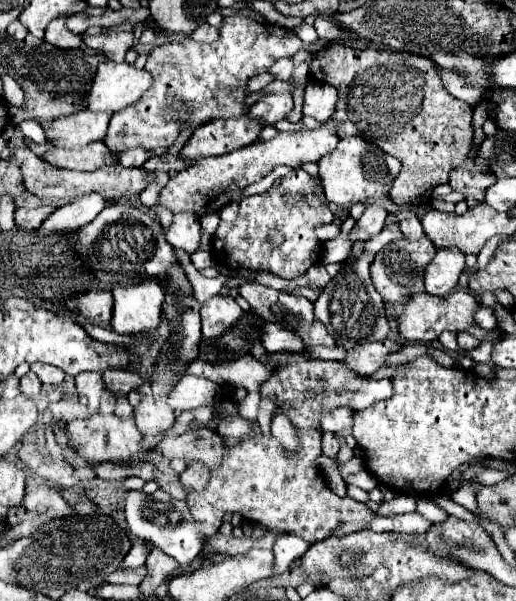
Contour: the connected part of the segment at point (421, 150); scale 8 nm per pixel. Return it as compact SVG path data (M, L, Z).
M333 43L321 51L317 51L309 63L309 73L313 79L329 83L339 89L339 97L345 101L345 111L341 119L341 137L359 135L385 153L397 157L401 161L401 171L393 181L389 191L389 199L395 205L423 205L429 203L429 197L437 185L447 183L449 171L465 159L471 145L471 113L473 107L465 101L455 99L443 85L441 75L435 65L417 55L409 53L393 53L375 47L353 49L349 45Z

